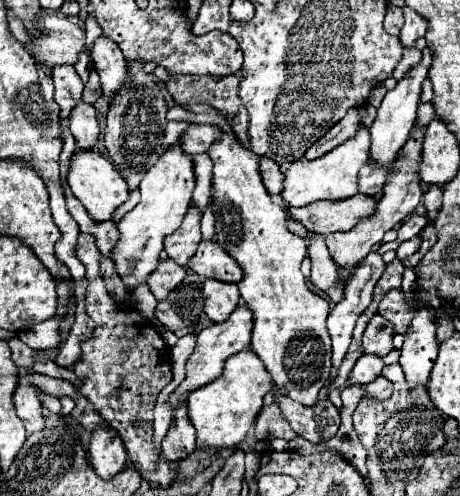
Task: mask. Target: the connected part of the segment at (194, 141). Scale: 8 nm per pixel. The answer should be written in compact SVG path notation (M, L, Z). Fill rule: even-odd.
M189 125L181 133L179 143L185 153L197 155L197 153L205 153L211 147L211 143L215 141L215 137L219 137L219 133L221 133L221 129L215 125Z

